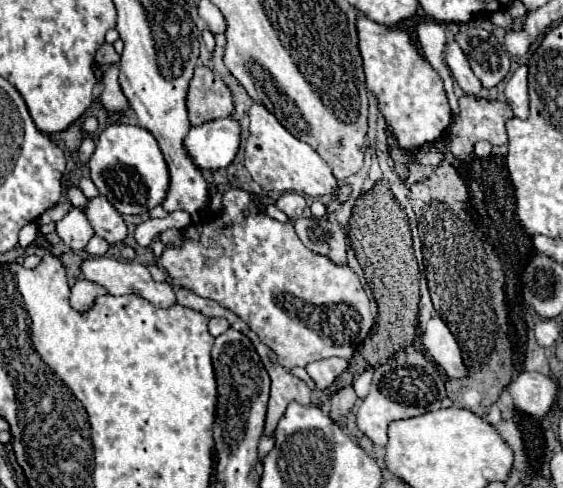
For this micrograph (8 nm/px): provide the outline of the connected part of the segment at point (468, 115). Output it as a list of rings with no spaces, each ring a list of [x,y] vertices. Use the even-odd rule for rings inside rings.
[[[462,96],[460,98],[460,114],[458,120],[450,126],[450,134],[444,140],[444,144],[448,146],[448,150],[456,156],[456,158],[466,158],[474,144],[480,140],[488,140],[492,142],[492,146],[502,146],[508,142],[506,130],[504,130],[504,122],[512,118],[512,110],[506,102],[488,102],[488,100],[478,100],[478,98],[470,98],[470,96]]]

